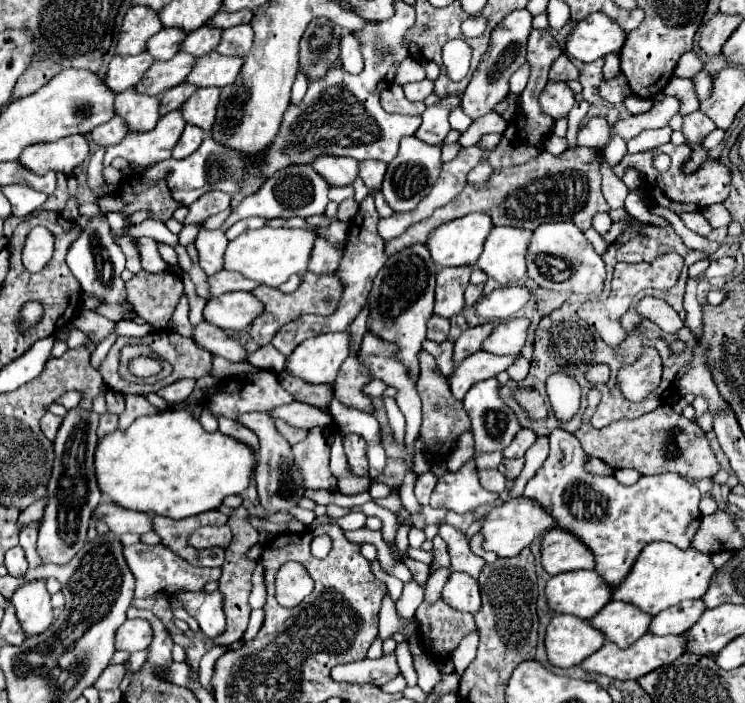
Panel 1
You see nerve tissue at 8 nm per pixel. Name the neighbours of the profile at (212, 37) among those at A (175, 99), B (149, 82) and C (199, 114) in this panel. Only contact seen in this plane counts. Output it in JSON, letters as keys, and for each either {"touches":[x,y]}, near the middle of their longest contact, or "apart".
{"A":"apart","B":{"touches":[188,53]},"C":"apart"}

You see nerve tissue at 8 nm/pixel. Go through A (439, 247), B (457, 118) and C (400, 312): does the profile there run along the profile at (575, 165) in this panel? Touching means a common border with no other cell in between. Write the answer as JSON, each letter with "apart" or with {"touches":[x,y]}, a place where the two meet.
{"A":{"touches":[462,217]},"B":"apart","C":{"touches":[406,247]}}

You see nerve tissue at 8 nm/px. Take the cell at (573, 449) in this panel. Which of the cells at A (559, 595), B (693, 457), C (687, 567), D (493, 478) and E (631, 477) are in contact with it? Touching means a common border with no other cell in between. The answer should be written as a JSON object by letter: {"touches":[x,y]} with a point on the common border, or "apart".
{"A":{"touches":[602,579]},"B":{"touches":[672,472]},"C":{"touches":[641,551]},"D":"apart","E":{"touches":[625,484]}}

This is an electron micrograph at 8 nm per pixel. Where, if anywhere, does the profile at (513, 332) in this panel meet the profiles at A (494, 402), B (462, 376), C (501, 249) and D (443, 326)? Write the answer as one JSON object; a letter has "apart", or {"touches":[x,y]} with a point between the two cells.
{"A":"apart","B":{"touches":[497,354]},"C":"apart","D":"apart"}

